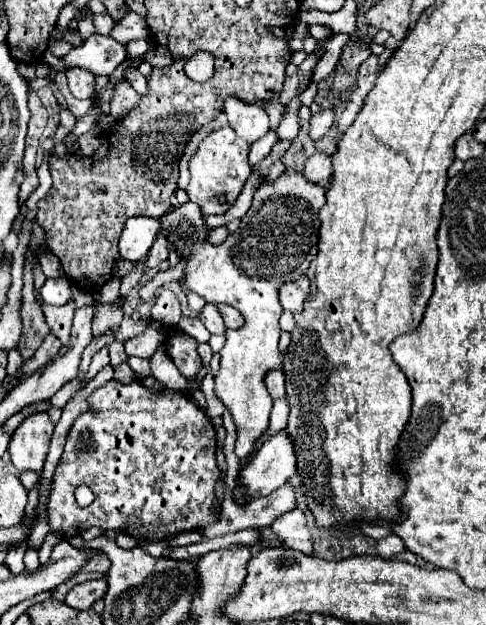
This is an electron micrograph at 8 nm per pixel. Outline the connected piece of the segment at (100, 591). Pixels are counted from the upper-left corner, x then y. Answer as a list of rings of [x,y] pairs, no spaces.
[[[97,579],[97,581],[85,581],[85,583],[79,583],[75,585],[69,593],[67,593],[67,599],[65,603],[73,609],[91,609],[93,601],[97,601],[99,597],[105,595],[105,589],[107,589],[107,581],[105,579]]]

